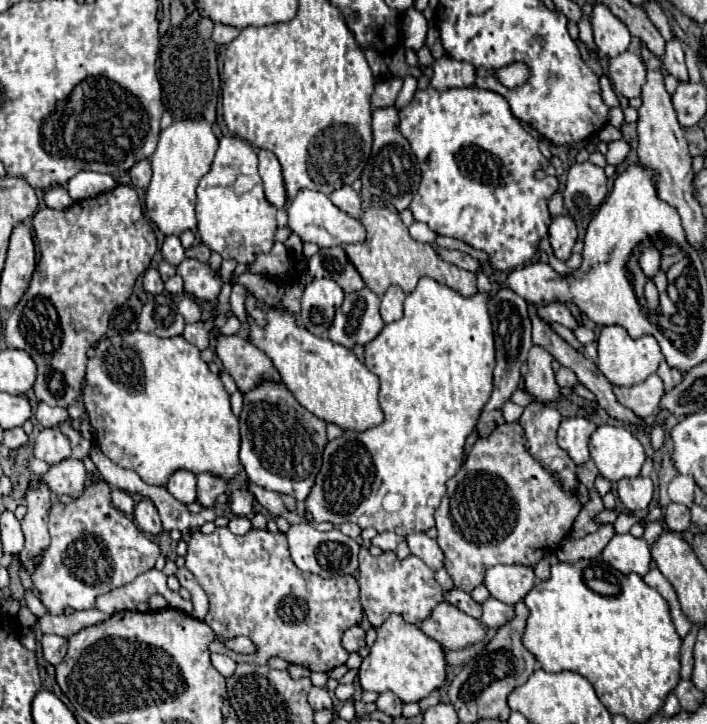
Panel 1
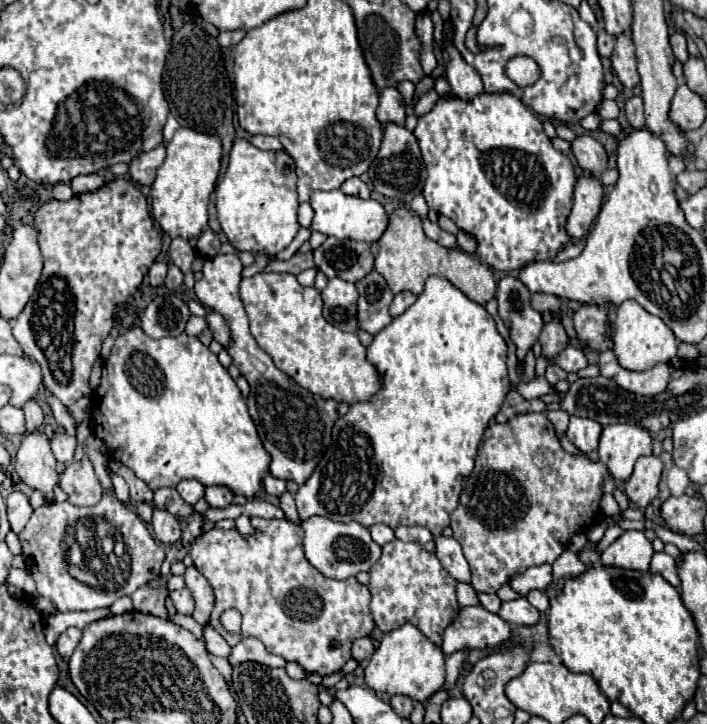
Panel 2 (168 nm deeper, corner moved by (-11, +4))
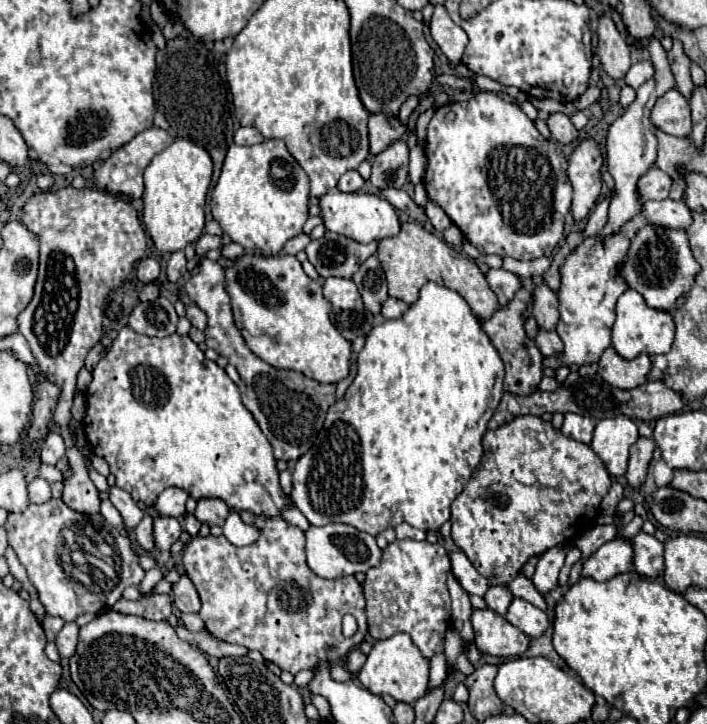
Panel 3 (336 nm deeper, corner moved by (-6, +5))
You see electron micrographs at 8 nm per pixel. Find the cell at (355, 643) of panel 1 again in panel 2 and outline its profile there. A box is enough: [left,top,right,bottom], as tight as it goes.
[352,636,374,662]

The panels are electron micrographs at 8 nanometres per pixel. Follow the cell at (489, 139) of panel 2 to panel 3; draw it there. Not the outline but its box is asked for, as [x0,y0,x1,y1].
[425,91,571,261]

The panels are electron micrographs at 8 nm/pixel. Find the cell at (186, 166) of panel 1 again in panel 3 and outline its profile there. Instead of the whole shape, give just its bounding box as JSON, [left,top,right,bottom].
[143,137,213,251]

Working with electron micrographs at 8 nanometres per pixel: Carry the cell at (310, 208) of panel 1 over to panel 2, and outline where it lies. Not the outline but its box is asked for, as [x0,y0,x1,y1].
[310,190,388,242]

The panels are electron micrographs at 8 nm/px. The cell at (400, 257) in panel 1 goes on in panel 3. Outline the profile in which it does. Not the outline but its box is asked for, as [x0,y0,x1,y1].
[377,221,497,319]

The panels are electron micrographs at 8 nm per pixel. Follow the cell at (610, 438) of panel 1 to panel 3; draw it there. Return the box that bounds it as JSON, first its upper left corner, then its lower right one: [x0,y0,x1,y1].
[591,417,639,477]

